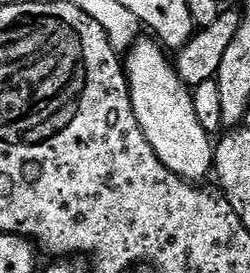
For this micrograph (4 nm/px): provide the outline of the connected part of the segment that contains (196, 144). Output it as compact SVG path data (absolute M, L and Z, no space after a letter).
M135 41L124 58L136 120L156 156L172 173L187 182L201 183L201 178L214 169L215 143L196 116L191 87L182 81L175 63L166 59L167 51L157 41L149 41Z

